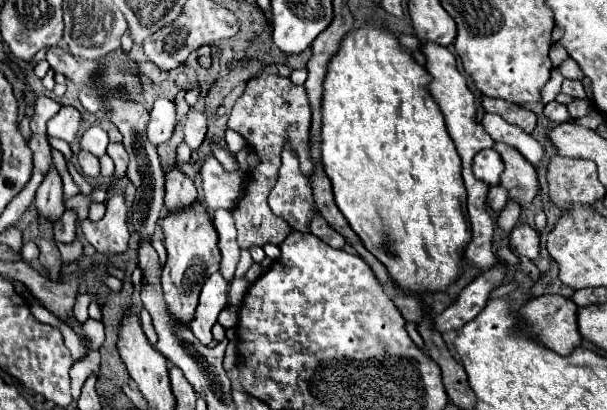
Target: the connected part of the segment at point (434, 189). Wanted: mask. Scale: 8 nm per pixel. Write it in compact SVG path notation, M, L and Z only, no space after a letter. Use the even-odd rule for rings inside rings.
M369 22L363 28L355 28L349 32L343 42L339 52L331 58L329 62L329 72L325 78L325 92L323 92L323 128L321 128L321 154L323 154L323 166L325 172L333 184L335 192L335 202L343 216L347 218L349 226L357 232L357 236L363 240L365 248L387 268L389 278L403 290L411 294L421 294L421 292L441 292L447 290L463 272L463 262L465 262L465 248L471 242L471 230L469 230L469 216L467 216L467 192L465 184L461 178L461 160L455 150L455 144L451 136L447 134L443 114L433 102L431 94L427 92L427 84L431 82L431 76L425 68L421 68L411 54L403 52L399 48L397 38L383 28L381 22Z

